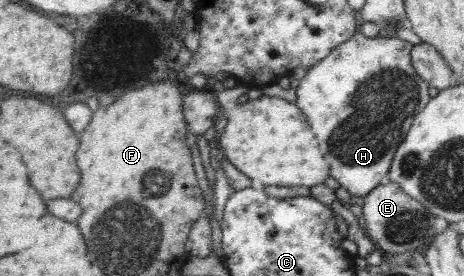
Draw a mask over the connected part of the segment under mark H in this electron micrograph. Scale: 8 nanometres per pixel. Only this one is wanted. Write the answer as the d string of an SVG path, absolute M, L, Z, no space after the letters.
M357 30L346 42L342 42L340 46L333 48L330 54L326 56L321 62L314 64L312 68L308 69L304 79L299 82L299 86L296 90L296 107L306 116L306 122L310 122L310 129L312 133L318 139L318 145L320 146L320 152L324 154L326 162L330 169L329 176L335 178L342 188L346 188L350 194L354 196L365 197L371 190L374 190L377 186L382 186L389 183L391 180L387 177L389 168L394 158L395 152L398 150L398 146L404 142L406 134L408 134L414 117L424 110L426 104L431 100L429 94L430 86L418 76L414 71L411 64L411 50L413 44L402 39L385 38L385 37L366 37L364 34Z

